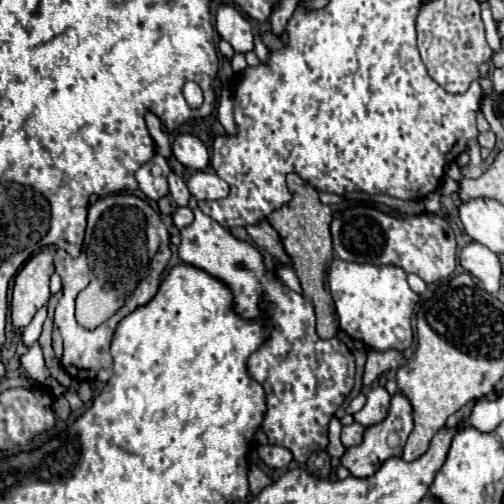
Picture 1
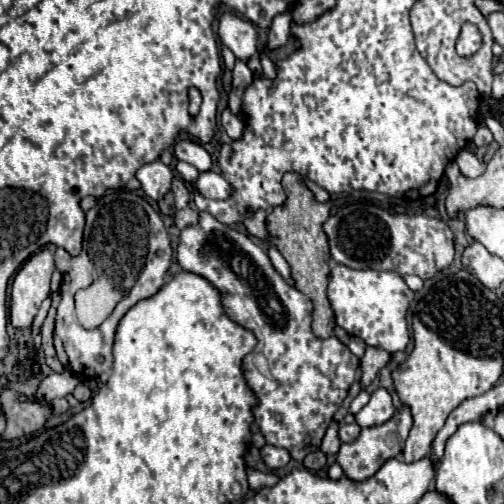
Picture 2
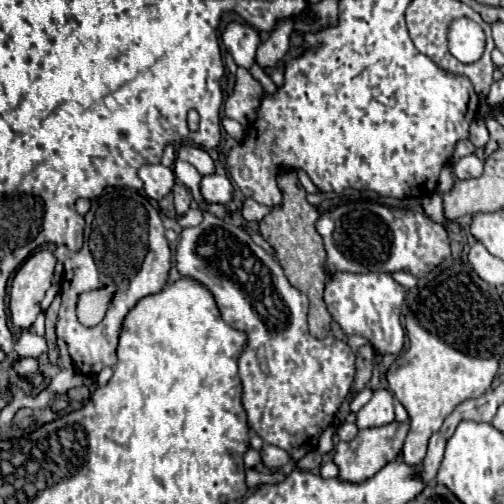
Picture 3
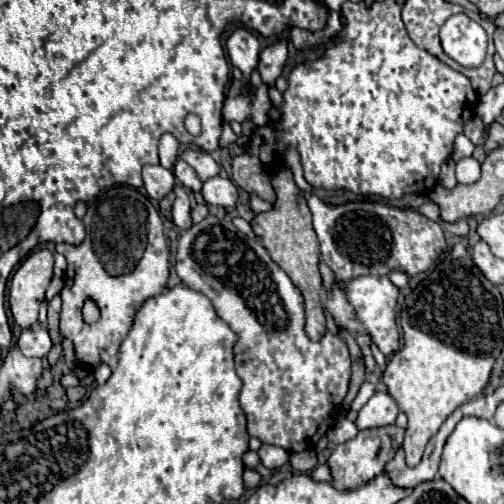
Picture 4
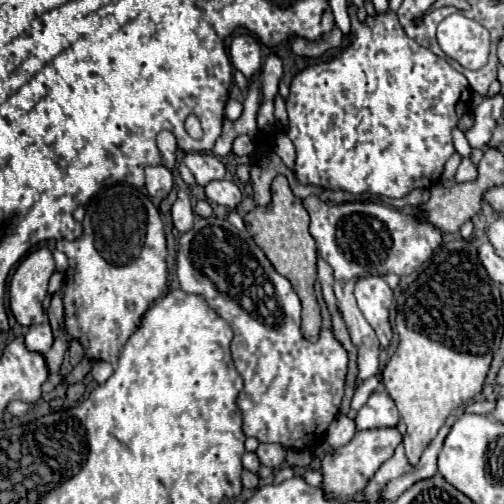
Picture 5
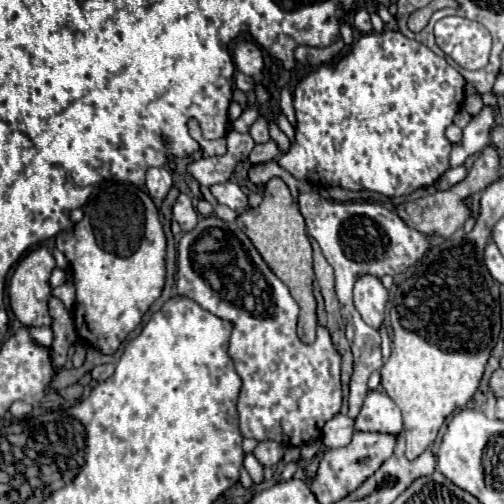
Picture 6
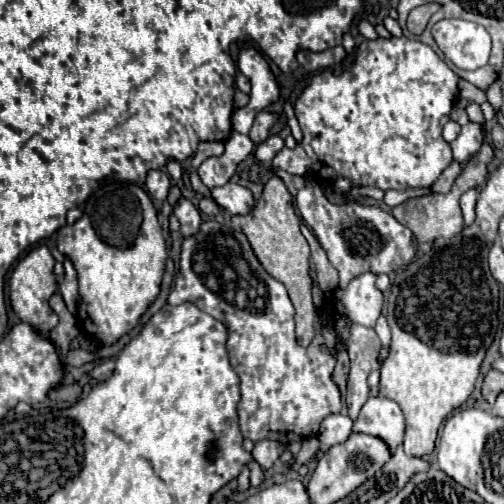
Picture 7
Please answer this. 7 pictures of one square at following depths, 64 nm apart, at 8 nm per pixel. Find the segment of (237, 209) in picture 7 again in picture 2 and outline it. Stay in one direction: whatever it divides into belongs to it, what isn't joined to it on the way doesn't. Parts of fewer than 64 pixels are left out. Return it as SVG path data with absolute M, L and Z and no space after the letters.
M214 170L208 172L200 172L198 180L194 182L194 188L204 196L204 198L212 198L212 200L226 200L232 192L230 184Z

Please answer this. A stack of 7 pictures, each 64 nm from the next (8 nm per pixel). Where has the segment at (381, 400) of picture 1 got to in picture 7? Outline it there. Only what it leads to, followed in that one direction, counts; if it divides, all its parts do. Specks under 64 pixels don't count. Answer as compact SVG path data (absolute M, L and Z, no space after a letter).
M376 394L366 400L352 430L386 440L394 452L396 446L404 440L404 416L394 400Z

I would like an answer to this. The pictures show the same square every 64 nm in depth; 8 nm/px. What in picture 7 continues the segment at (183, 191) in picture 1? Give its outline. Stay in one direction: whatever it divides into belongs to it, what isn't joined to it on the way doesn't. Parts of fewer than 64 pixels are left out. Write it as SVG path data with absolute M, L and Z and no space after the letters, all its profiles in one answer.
M188 198L178 200L178 204L174 206L174 216L180 220L180 232L184 236L190 236L192 232L196 232L196 228L202 222L198 208Z

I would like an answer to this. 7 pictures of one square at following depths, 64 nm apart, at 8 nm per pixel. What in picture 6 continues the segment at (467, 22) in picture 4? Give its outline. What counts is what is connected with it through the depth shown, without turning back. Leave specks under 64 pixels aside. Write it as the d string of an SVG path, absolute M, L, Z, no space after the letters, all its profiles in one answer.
M446 16L434 26L436 44L446 56L466 70L480 70L489 62L492 48L490 32L474 20Z

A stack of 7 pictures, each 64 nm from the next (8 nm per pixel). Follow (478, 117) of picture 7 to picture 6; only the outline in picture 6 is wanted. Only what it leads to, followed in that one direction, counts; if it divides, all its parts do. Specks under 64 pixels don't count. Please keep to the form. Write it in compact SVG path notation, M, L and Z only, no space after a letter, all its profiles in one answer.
M473 94L464 101L464 109L472 116L476 116L483 108L483 102L480 94Z

